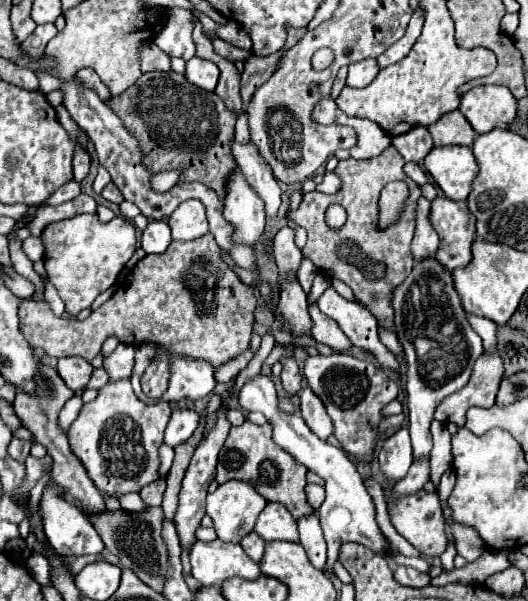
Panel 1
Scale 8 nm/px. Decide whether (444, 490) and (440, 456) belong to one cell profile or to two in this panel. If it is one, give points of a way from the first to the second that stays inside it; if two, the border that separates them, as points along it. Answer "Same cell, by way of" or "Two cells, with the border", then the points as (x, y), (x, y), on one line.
Two cells, with the border (436, 486), (440, 483), (440, 479), (443, 476), (443, 473), (452, 470)

